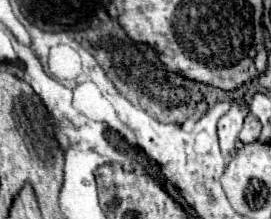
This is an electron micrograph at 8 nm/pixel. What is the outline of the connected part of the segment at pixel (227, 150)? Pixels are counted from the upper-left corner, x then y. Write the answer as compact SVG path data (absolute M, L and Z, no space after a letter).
M234 104L220 120L218 120L218 138L220 138L220 150L222 154L232 154L234 144L238 140L238 134L242 130L242 122L246 118L246 110L238 104Z

